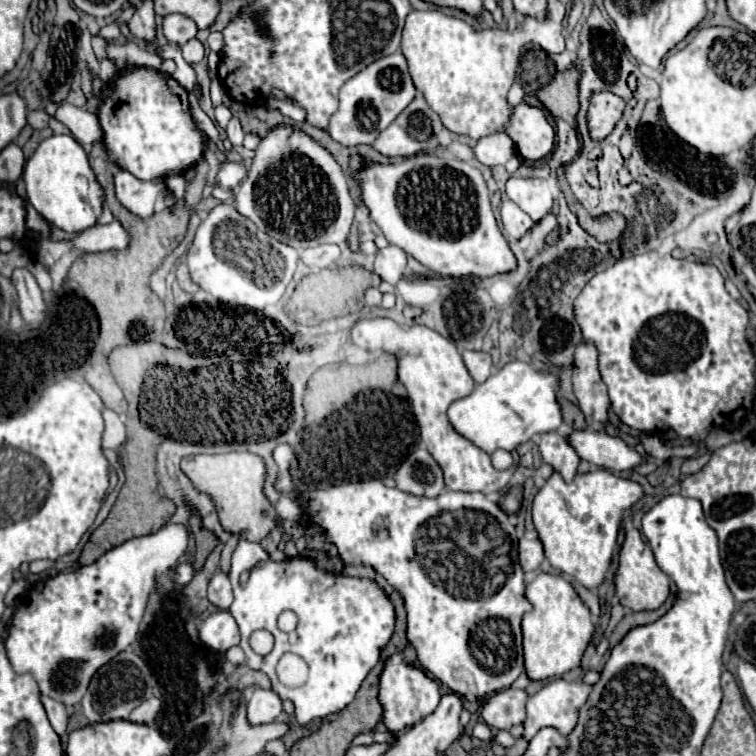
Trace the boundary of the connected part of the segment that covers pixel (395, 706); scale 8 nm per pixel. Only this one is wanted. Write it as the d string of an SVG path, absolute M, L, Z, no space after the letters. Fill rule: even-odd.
M401 653L387 659L385 669L381 673L379 687L381 687L379 701L383 703L383 723L387 725L389 731L399 731L407 725L419 723L423 717L431 715L437 709L439 699L441 699L439 685L433 679L429 679L423 671L403 663Z

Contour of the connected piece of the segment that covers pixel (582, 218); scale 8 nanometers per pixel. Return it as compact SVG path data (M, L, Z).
M571 205L571 209L575 211L581 227L601 243L619 239L623 229L625 229L625 217L621 213L609 213L609 215L603 215L603 217L591 217L583 209L583 205Z

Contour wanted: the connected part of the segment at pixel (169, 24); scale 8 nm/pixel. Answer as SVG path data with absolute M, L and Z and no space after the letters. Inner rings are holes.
M171 13L167 17L163 17L163 35L167 37L167 41L171 43L187 43L189 39L197 37L197 25L195 21L191 21L189 17L183 17L181 13Z

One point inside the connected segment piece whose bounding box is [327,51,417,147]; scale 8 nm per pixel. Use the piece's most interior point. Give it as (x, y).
(375, 96)

